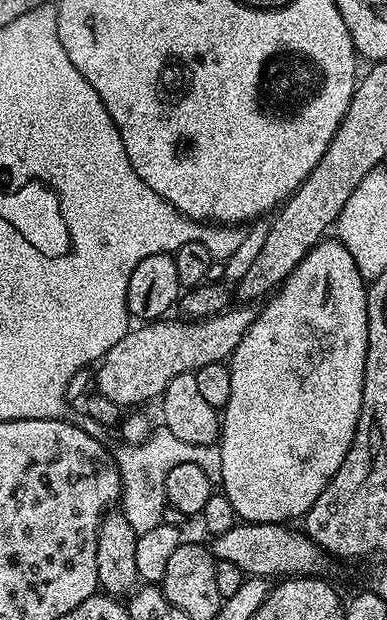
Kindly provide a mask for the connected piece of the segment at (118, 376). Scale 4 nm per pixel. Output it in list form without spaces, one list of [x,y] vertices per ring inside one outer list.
[[[250,302],[241,303],[240,308],[234,307],[227,307],[216,316],[205,316],[203,320],[163,318],[131,327],[97,365],[97,395],[108,398],[108,402],[116,402],[123,410],[130,410],[133,404],[157,401],[176,374],[195,373],[200,366],[229,361],[236,346],[240,346],[240,338],[248,334],[259,314],[259,309]]]

